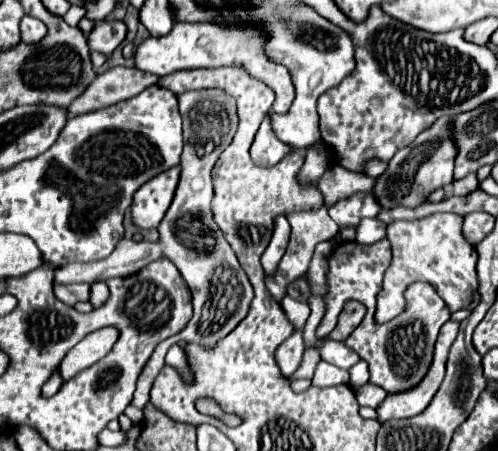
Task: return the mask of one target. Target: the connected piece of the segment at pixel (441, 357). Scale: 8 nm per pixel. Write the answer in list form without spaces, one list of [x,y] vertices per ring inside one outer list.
[[[449,320],[442,326],[428,376],[422,380],[420,386],[416,386],[412,390],[396,394],[396,396],[386,396],[386,400],[378,406],[378,416],[380,416],[378,420],[380,422],[392,420],[392,418],[412,418],[428,407],[442,384],[448,350],[452,346],[458,330],[459,323],[453,320]]]

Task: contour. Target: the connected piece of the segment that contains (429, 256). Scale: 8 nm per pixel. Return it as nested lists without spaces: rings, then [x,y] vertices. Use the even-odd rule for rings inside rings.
[[[444,212],[420,220],[402,220],[388,226],[388,236],[394,250],[394,260],[384,276],[384,286],[378,296],[376,322],[386,324],[394,320],[406,306],[404,292],[414,282],[428,282],[442,296],[450,312],[460,308],[476,308],[480,302],[476,278],[476,250],[462,236],[462,216]]]

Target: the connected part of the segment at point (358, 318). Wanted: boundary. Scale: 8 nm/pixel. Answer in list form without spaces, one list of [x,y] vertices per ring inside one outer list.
[[[348,302],[348,304],[344,306],[344,312],[342,312],[340,318],[338,318],[336,328],[334,328],[332,334],[328,334],[324,340],[344,342],[344,340],[354,332],[354,328],[362,322],[364,314],[366,314],[364,304],[360,304],[360,302]]]

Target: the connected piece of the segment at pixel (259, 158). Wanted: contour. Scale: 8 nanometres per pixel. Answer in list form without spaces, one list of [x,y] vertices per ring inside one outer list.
[[[266,114],[256,138],[254,138],[254,144],[250,148],[250,154],[252,154],[252,160],[260,166],[274,166],[285,155],[294,152],[293,148],[288,148],[288,144],[284,144],[274,132],[272,132],[272,126],[270,126],[270,114]]]

